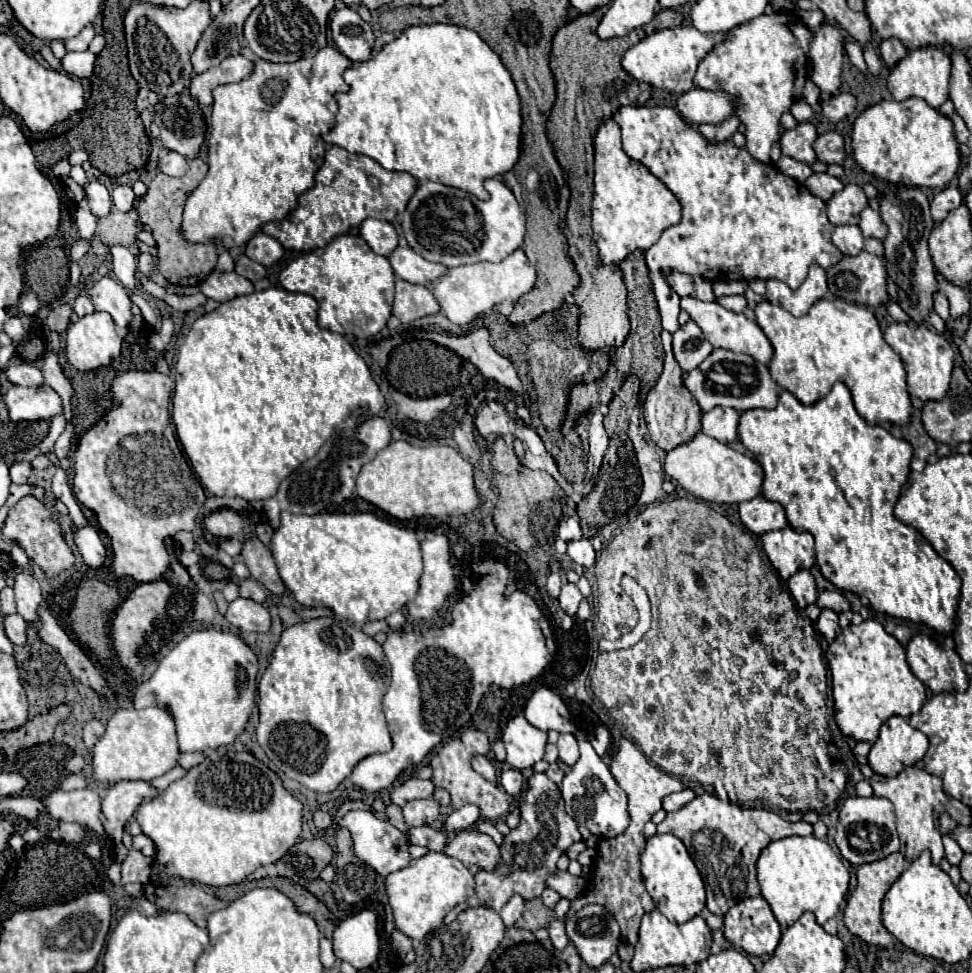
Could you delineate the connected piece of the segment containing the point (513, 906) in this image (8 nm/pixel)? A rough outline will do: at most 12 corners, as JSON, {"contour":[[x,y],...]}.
{"contour":[[519,894],[501,908],[507,928],[521,918],[523,900]]}

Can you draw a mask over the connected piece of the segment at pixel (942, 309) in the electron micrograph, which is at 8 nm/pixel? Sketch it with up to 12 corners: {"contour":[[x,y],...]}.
{"contour":[[941,290],[935,292],[933,306],[943,320],[949,320],[949,302]]}

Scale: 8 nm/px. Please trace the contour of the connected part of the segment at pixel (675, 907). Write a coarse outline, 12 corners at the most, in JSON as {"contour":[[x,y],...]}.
{"contour":[[655,834],[641,856],[645,888],[671,922],[705,908],[683,842]]}

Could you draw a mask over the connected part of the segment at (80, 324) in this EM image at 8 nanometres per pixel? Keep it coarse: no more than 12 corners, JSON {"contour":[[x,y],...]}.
{"contour":[[107,312],[69,326],[71,366],[91,372],[121,352],[121,334]]}

